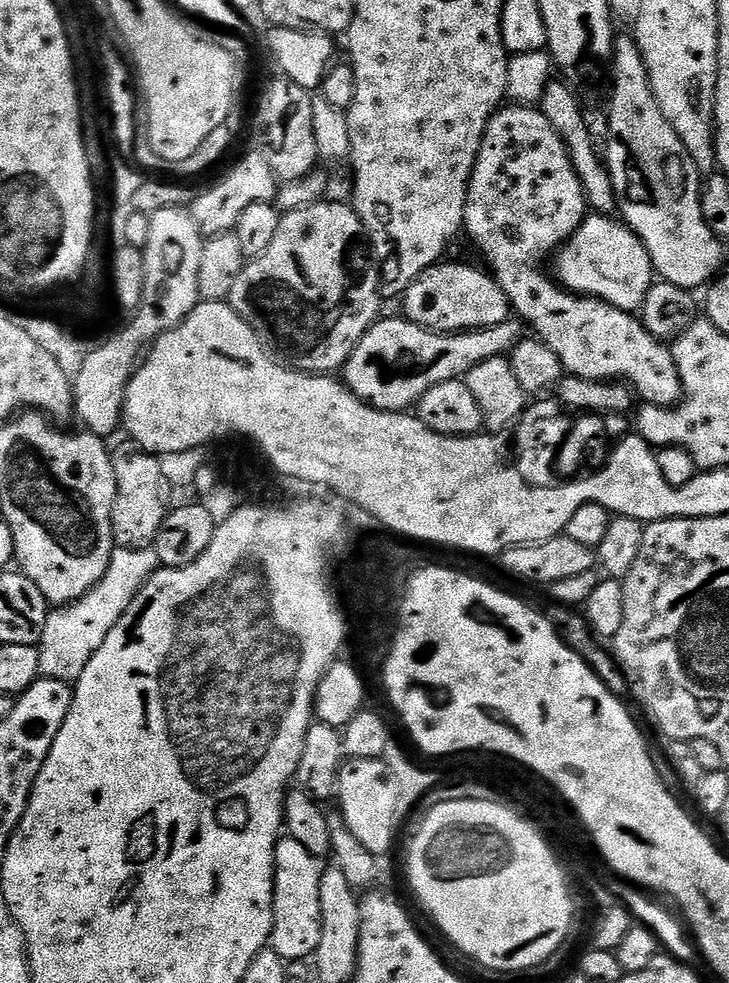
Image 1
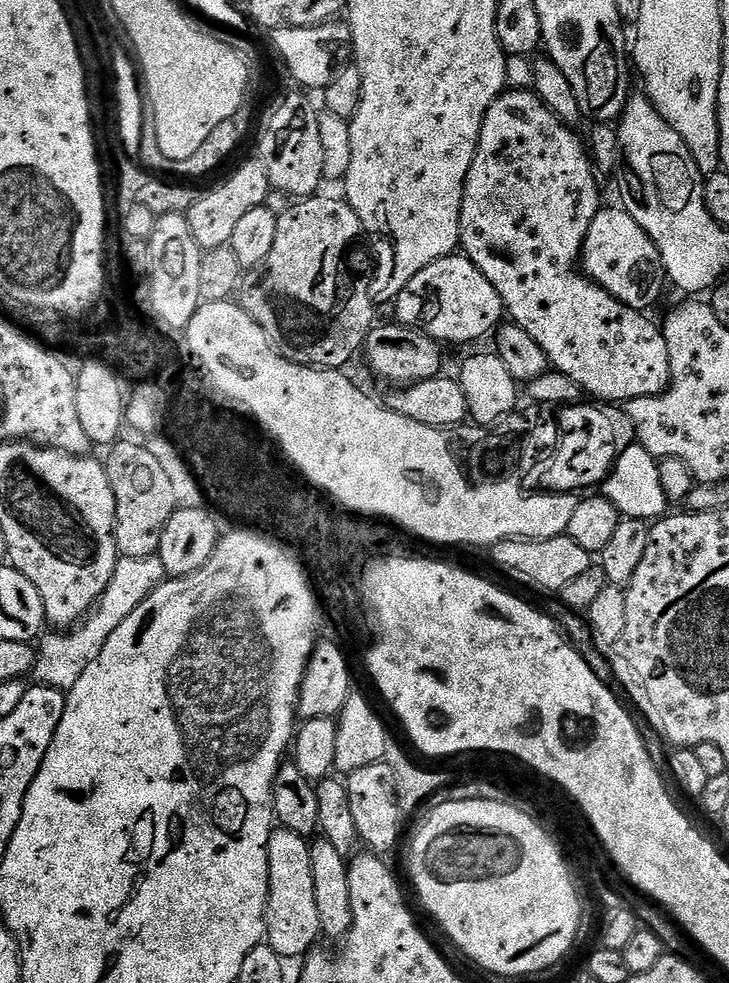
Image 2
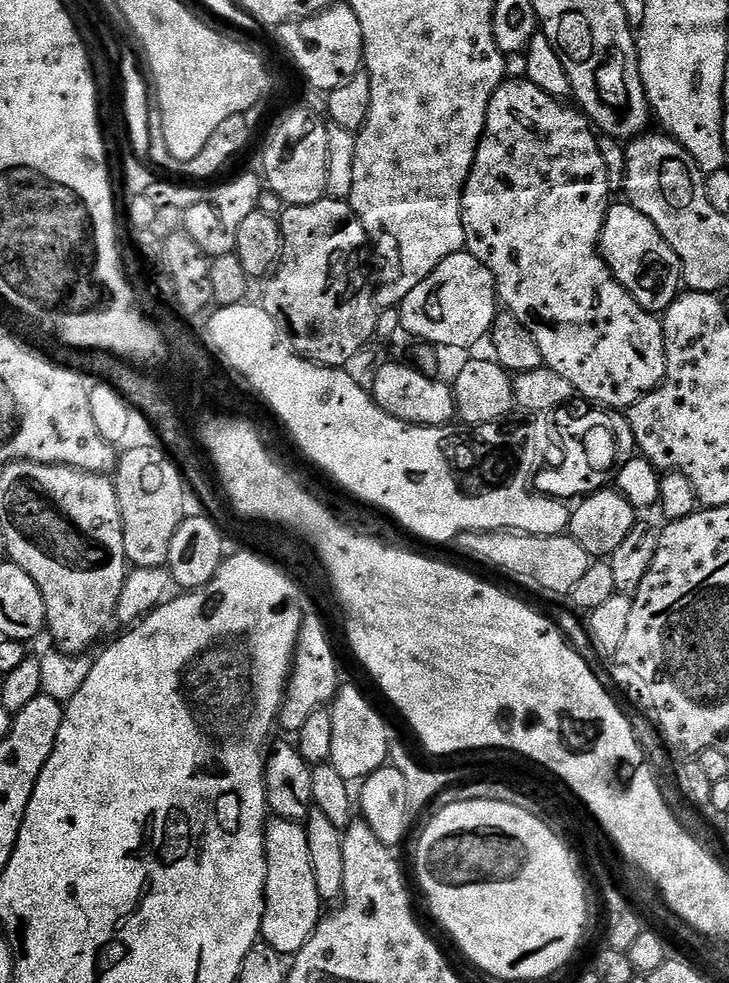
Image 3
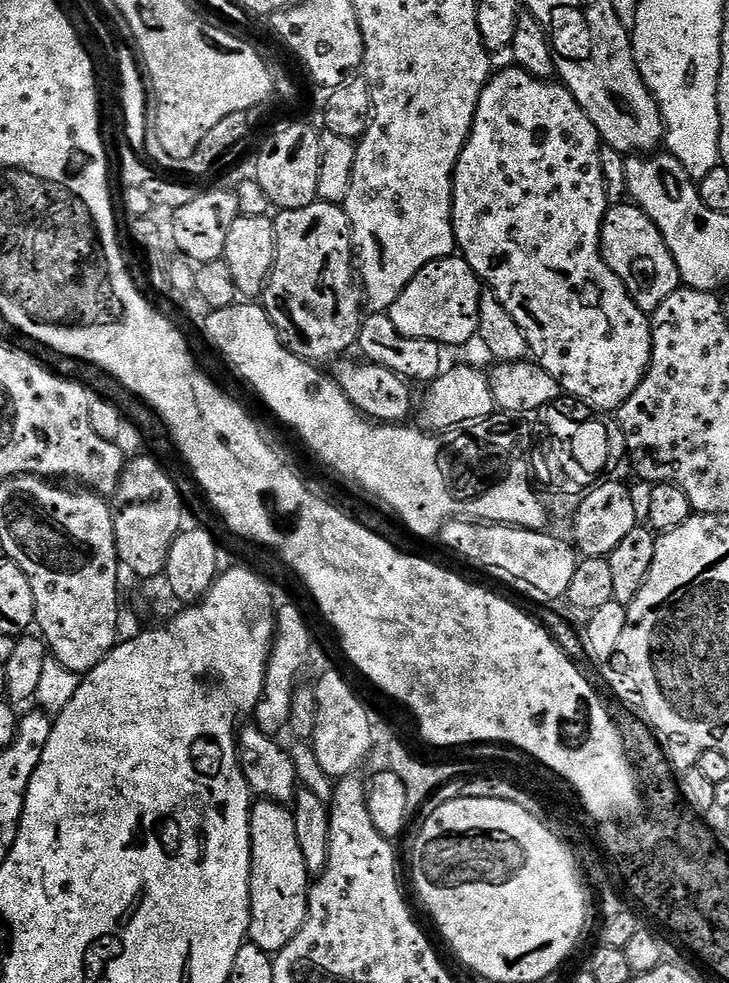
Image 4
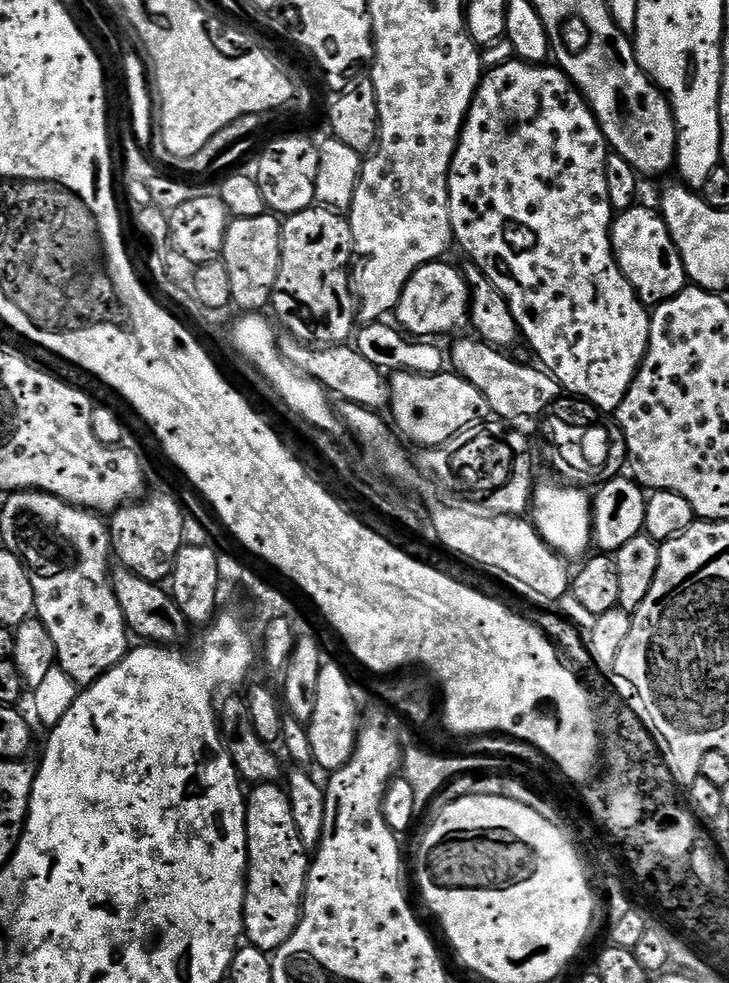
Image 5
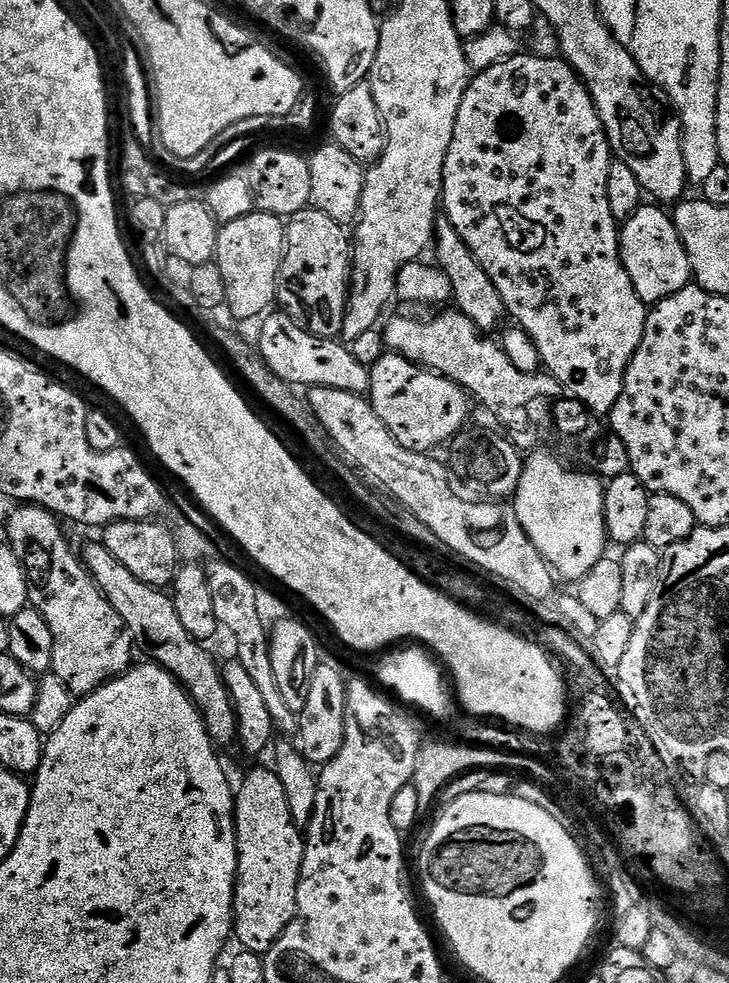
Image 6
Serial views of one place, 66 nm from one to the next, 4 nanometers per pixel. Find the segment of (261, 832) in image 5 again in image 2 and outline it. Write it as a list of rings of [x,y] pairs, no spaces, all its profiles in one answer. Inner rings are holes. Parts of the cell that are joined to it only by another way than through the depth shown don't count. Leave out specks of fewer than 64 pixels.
[[[277,827],[268,843],[268,910],[266,913],[266,942],[285,958],[291,956],[307,957],[317,947],[316,939],[321,939],[318,922],[318,906],[314,902],[314,870],[310,862],[312,849],[305,837],[290,830]]]

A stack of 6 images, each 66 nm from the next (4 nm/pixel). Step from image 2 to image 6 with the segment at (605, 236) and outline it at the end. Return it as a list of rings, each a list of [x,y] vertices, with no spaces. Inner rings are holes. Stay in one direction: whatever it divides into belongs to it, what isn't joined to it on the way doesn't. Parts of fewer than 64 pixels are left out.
[[[652,202],[645,203],[637,207],[620,228],[620,257],[626,266],[626,274],[630,274],[634,290],[638,290],[649,306],[678,294],[678,290],[689,287],[692,280],[690,258],[676,229],[676,221],[660,208],[663,207]]]

